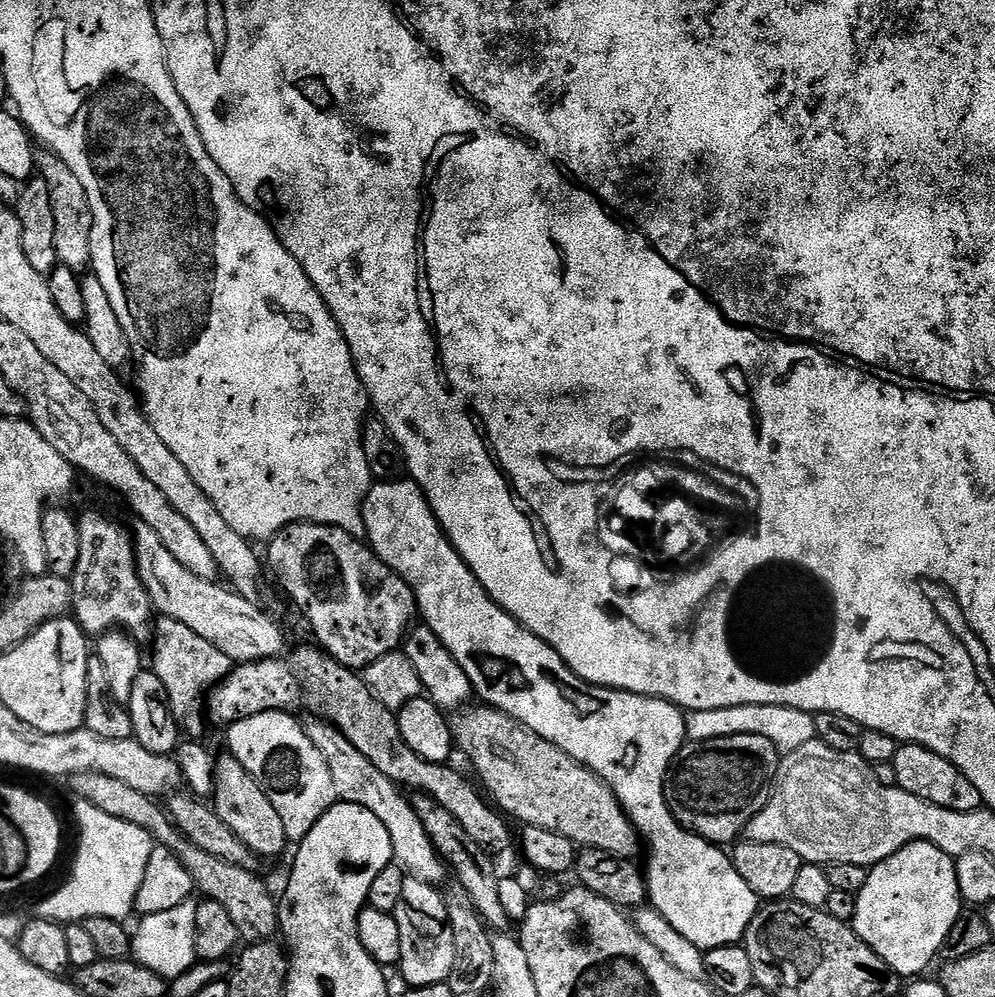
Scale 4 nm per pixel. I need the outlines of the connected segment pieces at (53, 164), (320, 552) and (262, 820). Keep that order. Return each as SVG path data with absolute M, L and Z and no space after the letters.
M37 151L36 172L50 190L50 207L54 210L54 250L57 261L78 274L83 273L92 262L90 250L90 234L94 230L92 200L86 194L82 182L78 182L78 176L70 170L70 166L66 166L66 162L62 162L62 158L55 156L53 152Z
M291 524L267 541L266 548L268 548L268 560L266 556L267 567L268 564L272 567L272 572L276 575L277 582L284 587L285 594L296 603L297 610L308 619L308 624L312 627L313 634L316 635L317 641L315 640L315 643L323 651L327 652L329 656L333 656L339 664L353 670L363 670L366 666L370 666L370 662L378 662L378 658L397 651L403 645L418 616L414 590L410 590L410 586L406 586L404 579L398 574L394 574L394 570L390 570L390 566L386 566L386 562L379 560L376 557L376 553L372 551L371 547L363 539L352 536L346 530L335 528L329 524Z
M220 756L216 761L216 784L210 797L211 807L215 808L218 818L234 830L238 842L242 842L257 858L264 856L280 856L284 847L290 844L286 834L286 826L282 826L282 817L278 810L266 798L262 786L252 776L252 769L247 767L243 759L235 760L232 756Z

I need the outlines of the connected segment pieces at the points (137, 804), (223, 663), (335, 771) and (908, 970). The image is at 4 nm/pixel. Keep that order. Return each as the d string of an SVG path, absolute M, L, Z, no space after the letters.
M83 772L71 777L70 784L76 800L85 800L90 806L102 810L102 814L110 814L110 818L122 818L122 822L130 822L130 826L142 826L142 830L151 834L159 847L170 849L182 866L190 870L195 891L203 899L218 902L218 906L224 907L230 914L234 926L238 926L241 941L258 944L271 941L277 935L280 927L278 900L259 880L261 877L257 873L242 870L240 866L230 866L230 862L222 862L222 858L214 858L214 854L206 854L206 850L198 850L194 842L190 842L176 829L172 817L161 805L160 808L156 805L159 803L153 797L142 794L142 790L134 790L134 786L119 778L110 778L110 774Z
M160 616L155 621L151 648L151 671L156 672L158 678L162 678L162 686L166 686L166 694L170 694L170 710L177 725L185 737L200 738L204 732L204 724L206 725L206 716L202 711L206 693L230 675L234 662L226 658L226 654L222 654L218 646L213 646L211 642L206 642L206 638L194 634L190 626L169 616Z
M320 718L313 721L312 725L307 725L306 731L310 742L318 746L322 758L326 758L330 766L330 778L334 782L337 797L343 803L370 810L370 814L374 814L374 818L378 818L378 822L386 826L395 863L399 864L411 879L435 886L443 885L446 865L430 842L426 826L422 826L422 818L418 818L418 814L413 810L411 799L393 780L386 778L382 770L377 770L359 750L354 750L352 743L338 729Z
M919 840L913 844L902 846L902 850L890 854L890 858L871 865L866 886L862 886L862 890L856 893L856 913L854 914L851 925L858 934L858 938L862 938L862 942L866 942L866 946L870 946L874 950L874 954L878 954L878 958L882 958L882 962L886 962L886 966L893 968L901 978L916 978L921 974L927 973L924 971L931 966L932 959L934 959L935 956L939 957L941 953L943 953L946 938L950 934L950 930L954 930L954 922L958 922L958 918L961 914L962 901L960 891L958 890L958 874L956 873L955 859L946 855L942 850L938 850L938 846L934 846L925 840Z

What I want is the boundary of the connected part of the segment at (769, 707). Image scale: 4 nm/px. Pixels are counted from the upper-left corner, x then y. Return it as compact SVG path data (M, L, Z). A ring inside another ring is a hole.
M743 704L722 710L698 710L688 712L684 718L684 731L689 741L713 740L723 736L738 734L758 734L762 738L770 738L774 746L782 754L796 752L816 739L816 717L811 712L803 712L790 706L774 706L773 704Z

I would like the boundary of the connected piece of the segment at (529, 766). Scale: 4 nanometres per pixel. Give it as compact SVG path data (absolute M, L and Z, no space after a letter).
M487 706L472 707L465 707L455 717L457 720L454 720L454 744L459 751L461 748L468 755L473 770L480 775L479 783L482 785L483 791L491 797L495 807L505 817L511 818L513 821L515 821L514 819L521 820L521 825L529 828L541 828L550 830L554 834L562 834L562 838L570 838L570 842L574 842L580 848L606 850L606 854L617 856L623 860L632 860L635 852L641 851L640 833L636 831L630 818L622 810L622 806L616 795L610 790L610 786L603 784L583 764L570 758L570 754L566 754L562 750L558 750L558 746L546 742L546 738L538 738L538 734L534 734L534 730L522 726L504 712Z

